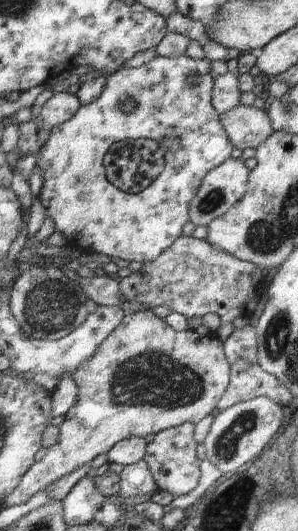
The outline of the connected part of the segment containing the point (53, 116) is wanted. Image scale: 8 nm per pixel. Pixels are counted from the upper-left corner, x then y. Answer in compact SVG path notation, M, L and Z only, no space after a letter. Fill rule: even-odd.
M57 89L54 95L42 105L39 118L47 128L54 128L69 121L81 106L81 100L76 94Z

